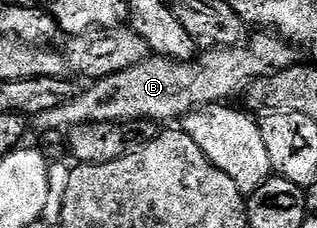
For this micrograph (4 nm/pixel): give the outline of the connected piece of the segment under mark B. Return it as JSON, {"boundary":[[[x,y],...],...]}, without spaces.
{"boundary":[[[260,30],[249,37],[246,46],[210,48],[203,51],[190,62],[180,62],[175,58],[149,56],[143,58],[134,68],[126,68],[126,72],[114,72],[105,78],[95,79],[89,90],[81,89],[76,97],[58,108],[50,108],[50,112],[35,115],[34,126],[40,130],[71,131],[73,126],[81,126],[87,122],[143,122],[145,120],[157,124],[168,124],[171,118],[183,118],[199,106],[215,105],[229,101],[230,97],[245,93],[258,78],[275,74],[287,67],[297,65],[297,49],[278,34]]]}

